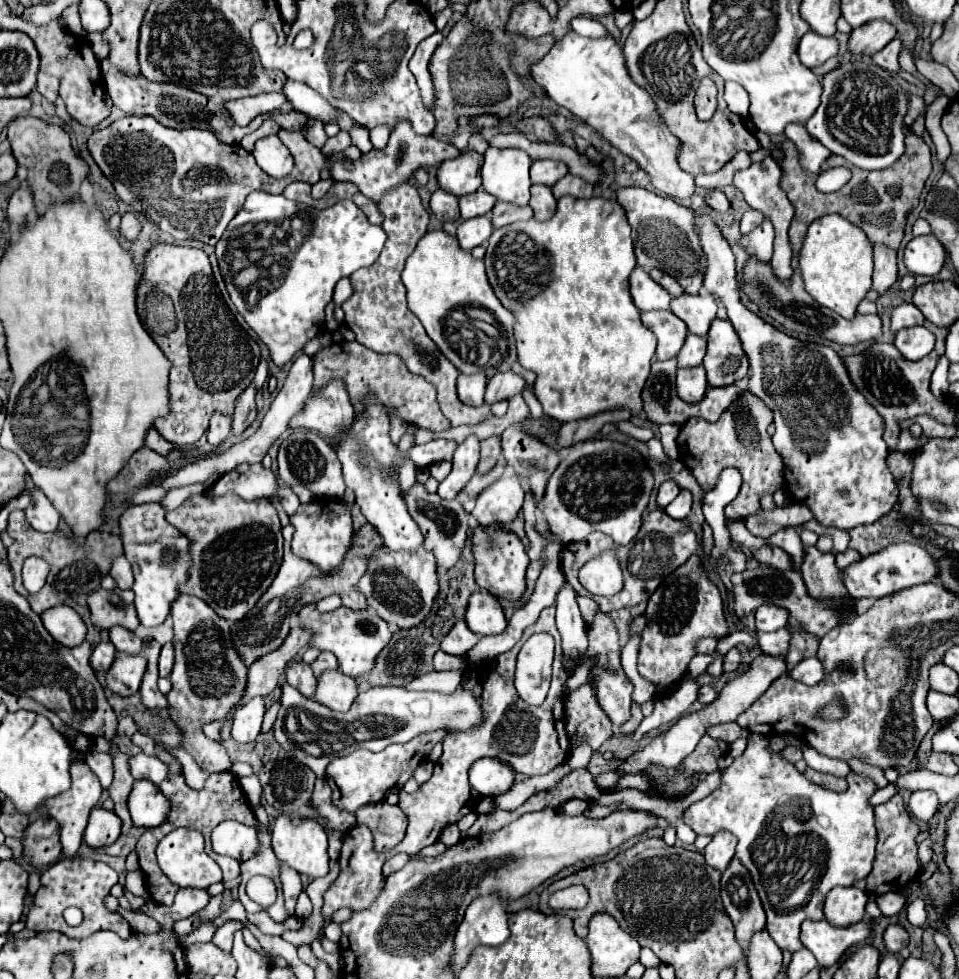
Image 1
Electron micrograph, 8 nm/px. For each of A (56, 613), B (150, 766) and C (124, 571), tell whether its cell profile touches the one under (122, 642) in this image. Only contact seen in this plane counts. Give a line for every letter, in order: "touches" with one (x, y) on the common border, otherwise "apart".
A: apart
B: apart
C: apart

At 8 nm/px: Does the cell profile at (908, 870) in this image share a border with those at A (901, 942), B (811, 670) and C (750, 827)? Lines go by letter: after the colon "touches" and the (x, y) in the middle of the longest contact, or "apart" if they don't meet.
A: apart
B: apart
C: touches (876, 842)

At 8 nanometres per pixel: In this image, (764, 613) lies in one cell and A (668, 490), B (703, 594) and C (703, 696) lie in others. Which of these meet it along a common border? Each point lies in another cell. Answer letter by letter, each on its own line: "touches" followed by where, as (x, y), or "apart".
A: apart
B: apart
C: apart

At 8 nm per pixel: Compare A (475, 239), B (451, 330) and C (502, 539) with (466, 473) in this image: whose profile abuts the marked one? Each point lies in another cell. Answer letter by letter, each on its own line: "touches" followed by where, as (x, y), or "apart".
A: apart
B: apart
C: apart

